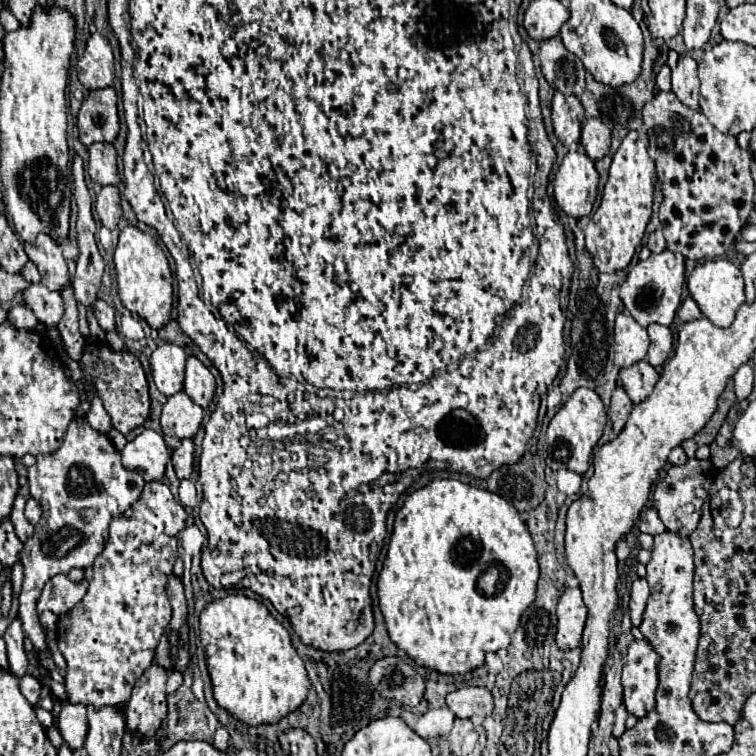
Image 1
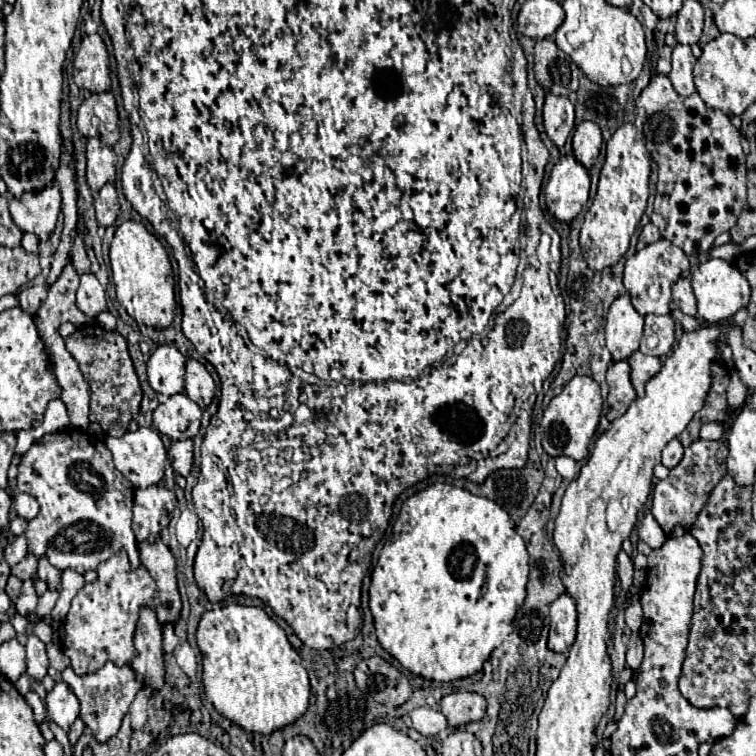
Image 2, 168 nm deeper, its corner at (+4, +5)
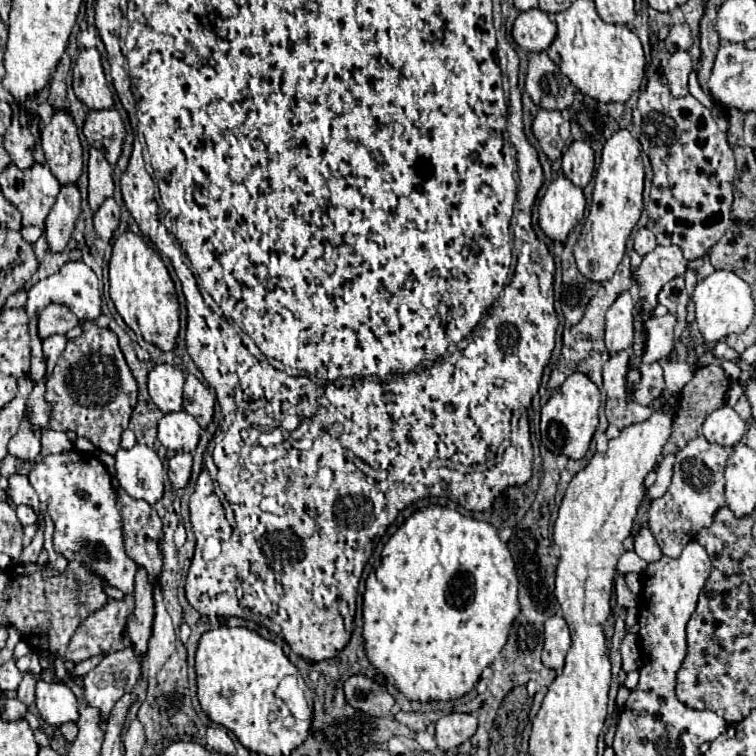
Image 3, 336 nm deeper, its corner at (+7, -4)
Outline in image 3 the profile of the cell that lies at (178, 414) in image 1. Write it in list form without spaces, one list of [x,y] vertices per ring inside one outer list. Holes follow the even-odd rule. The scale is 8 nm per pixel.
[[[184,410],[166,414],[158,424],[158,440],[170,452],[192,452],[198,444],[200,426]]]

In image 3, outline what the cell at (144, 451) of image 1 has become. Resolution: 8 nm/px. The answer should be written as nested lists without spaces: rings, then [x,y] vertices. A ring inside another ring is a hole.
[[[144,444],[130,450],[118,450],[116,478],[128,496],[156,504],[164,494],[164,464],[156,452]]]

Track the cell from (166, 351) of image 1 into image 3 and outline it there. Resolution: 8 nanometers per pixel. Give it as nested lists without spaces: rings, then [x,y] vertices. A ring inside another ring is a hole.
[[[160,364],[148,374],[150,398],[164,414],[182,410],[182,388],[184,388],[184,374],[174,366]]]

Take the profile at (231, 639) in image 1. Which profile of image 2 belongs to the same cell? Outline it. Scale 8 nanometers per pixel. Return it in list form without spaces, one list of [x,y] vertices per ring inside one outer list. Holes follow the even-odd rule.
[[[221,605],[201,615],[197,645],[203,655],[203,685],[213,707],[245,731],[271,733],[299,719],[307,709],[309,679],[285,631],[253,605]]]

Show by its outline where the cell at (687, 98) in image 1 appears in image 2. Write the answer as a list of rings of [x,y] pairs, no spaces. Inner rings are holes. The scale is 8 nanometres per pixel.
[[[675,45],[673,47],[673,69],[669,73],[669,79],[681,97],[691,97],[695,93],[693,65],[695,65],[695,57],[691,55],[691,47]]]

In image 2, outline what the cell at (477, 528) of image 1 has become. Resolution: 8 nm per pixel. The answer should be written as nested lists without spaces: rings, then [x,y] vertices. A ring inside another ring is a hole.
[[[433,483],[429,487],[425,487],[423,491],[411,495],[395,523],[393,523],[393,539],[389,543],[385,543],[381,555],[379,555],[379,563],[371,572],[371,585],[369,587],[369,607],[375,619],[375,629],[377,629],[377,639],[381,643],[383,649],[387,649],[403,667],[411,669],[413,673],[425,677],[425,679],[433,679],[433,681],[455,681],[455,679],[463,679],[469,677],[477,671],[481,671],[483,661],[491,655],[491,651],[495,647],[499,647],[505,637],[511,633],[511,623],[513,617],[517,613],[517,609],[523,605],[525,599],[525,585],[529,579],[529,553],[525,547],[525,541],[521,539],[521,535],[515,531],[515,525],[509,519],[509,513],[505,513],[505,509],[501,509],[495,501],[489,501],[487,497],[479,497],[473,495],[467,489],[455,487],[455,485],[447,485],[447,483]]]

